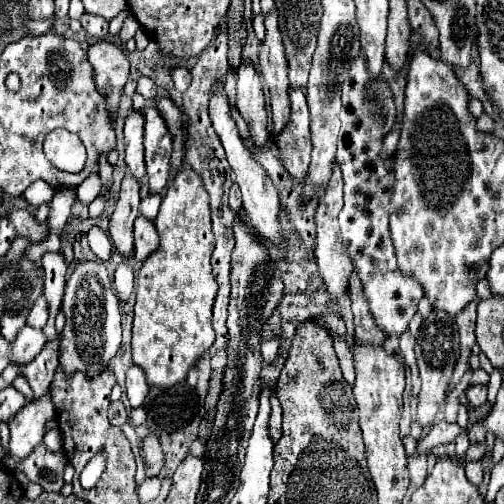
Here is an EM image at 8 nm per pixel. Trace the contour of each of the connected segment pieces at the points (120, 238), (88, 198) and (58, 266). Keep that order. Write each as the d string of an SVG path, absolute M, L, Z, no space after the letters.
M129 172L121 182L119 202L109 222L109 236L117 248L117 252L127 258L133 250L133 222L139 214L139 182L135 182Z
M89 176L89 178L85 180L85 184L77 186L77 190L75 190L75 200L77 200L79 204L91 204L91 202L97 198L99 188L101 188L101 178L99 178L99 176Z
M45 252L43 254L43 268L45 268L45 290L43 290L43 294L49 300L49 318L55 318L57 312L61 310L67 264L59 252Z

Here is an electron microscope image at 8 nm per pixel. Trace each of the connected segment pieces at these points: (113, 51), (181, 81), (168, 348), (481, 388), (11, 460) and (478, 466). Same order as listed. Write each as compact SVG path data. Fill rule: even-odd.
M97 40L89 46L89 62L95 70L97 88L105 94L109 110L117 114L117 104L131 68L123 48L109 40Z
M175 68L173 70L173 84L177 90L185 92L185 88L191 84L191 72L187 68Z
M181 166L179 172L173 174L155 226L161 244L143 262L137 276L131 348L133 362L145 370L149 386L169 388L187 378L189 368L215 340L211 308L217 294L217 282L209 264L215 238L211 232L209 194L193 168Z
M477 384L477 386L471 386L467 390L467 398L473 406L481 406L487 402L487 386L489 384Z
M49 394L39 398L37 402L29 402L23 410L19 410L9 422L9 446L3 462L15 472L17 464L25 460L33 448L45 436L45 422L55 416L53 402Z
M472 461L466 464L465 473L467 479L475 486L480 486L483 481L482 461Z

